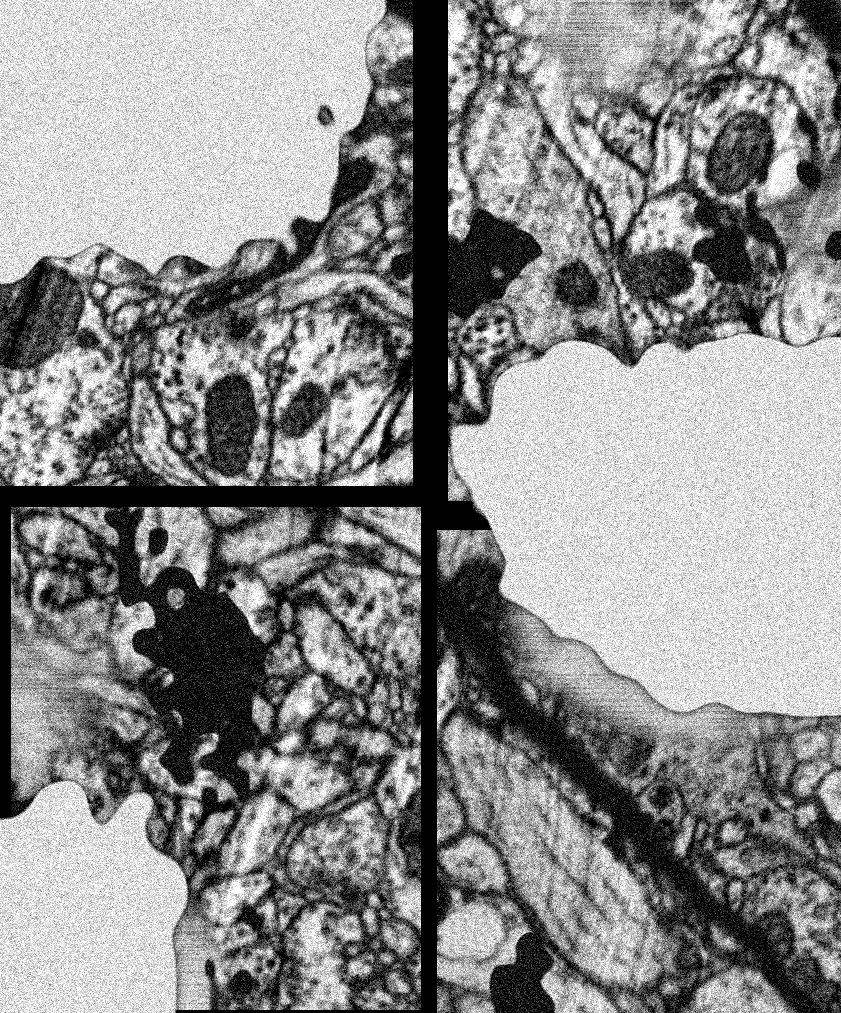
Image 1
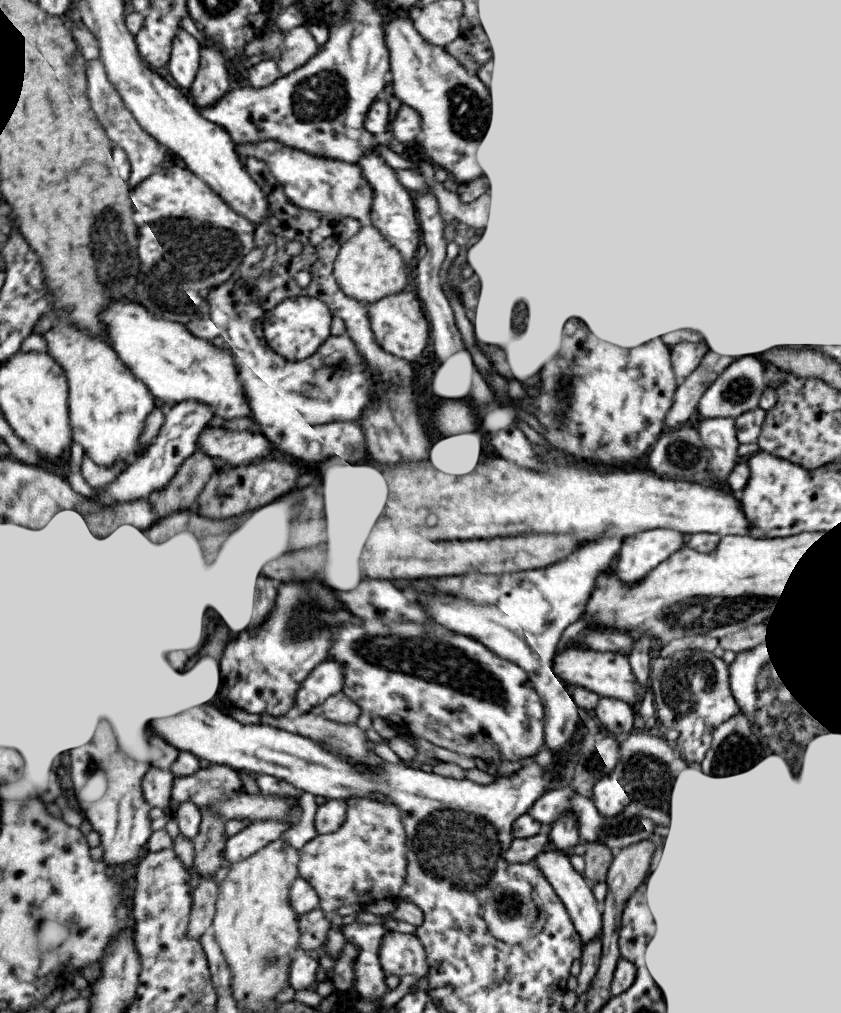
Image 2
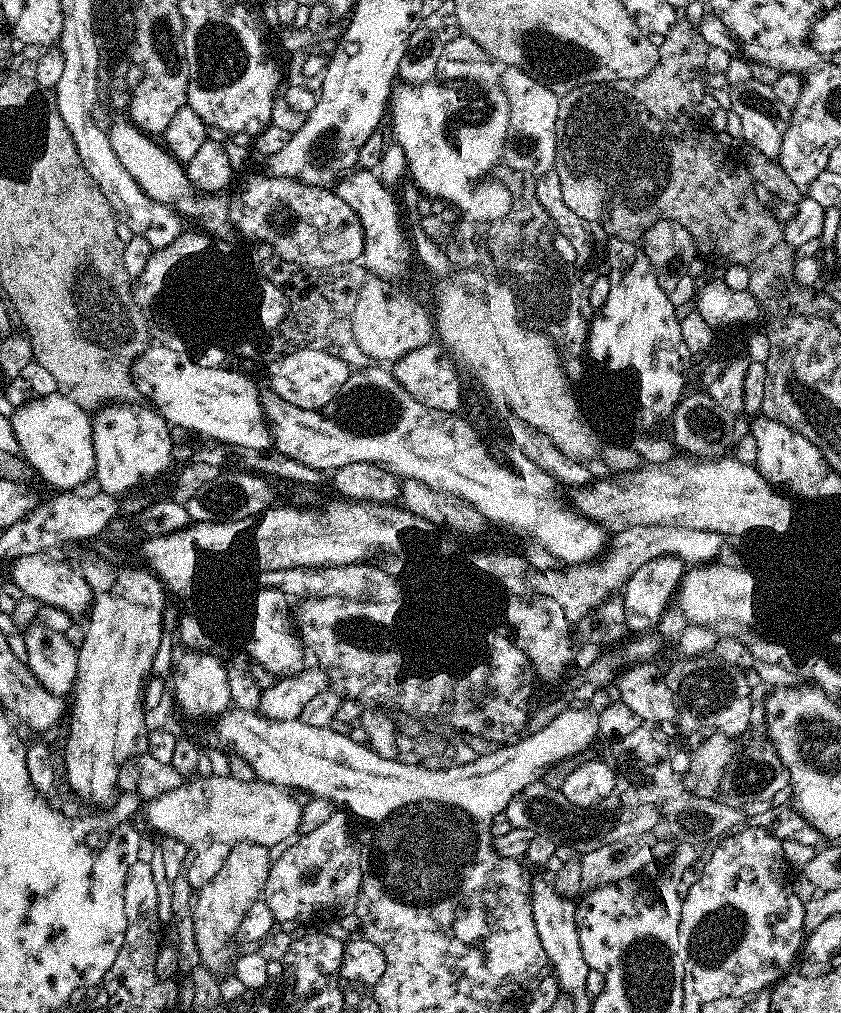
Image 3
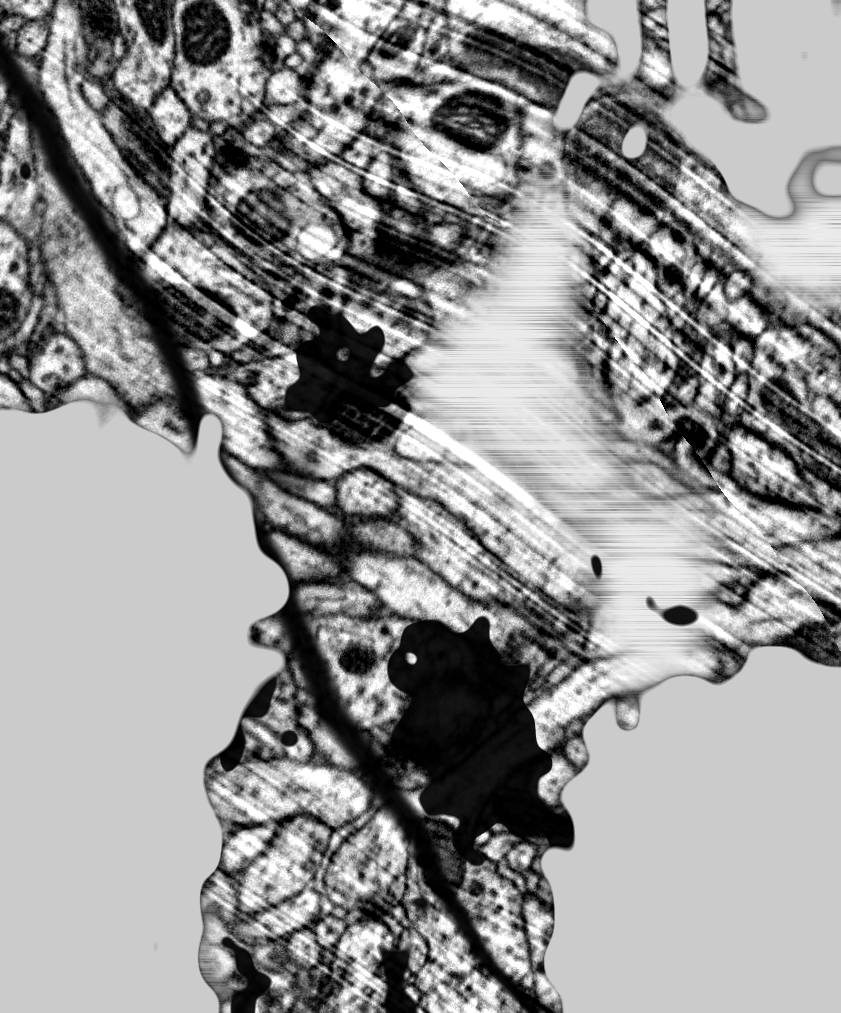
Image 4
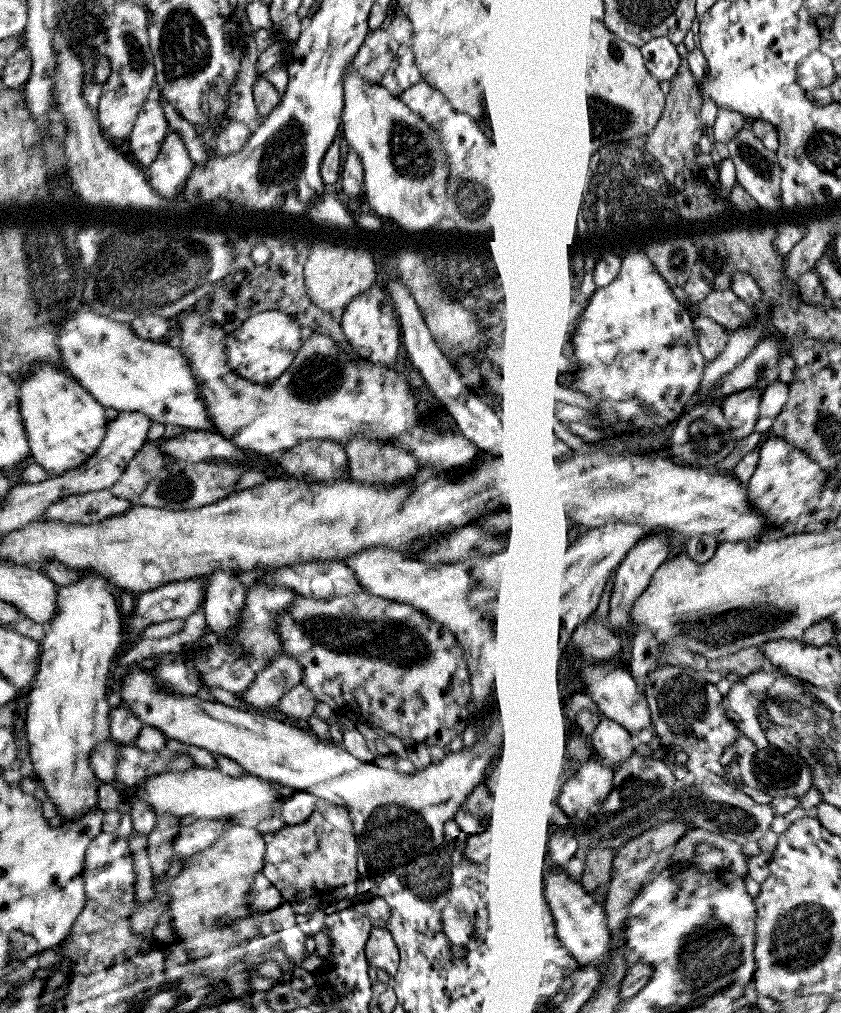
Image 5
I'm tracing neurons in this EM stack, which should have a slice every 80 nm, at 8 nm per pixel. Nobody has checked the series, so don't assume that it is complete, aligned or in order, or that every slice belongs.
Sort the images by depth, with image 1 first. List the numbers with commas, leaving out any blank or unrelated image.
1, 4, 3, 5, 2

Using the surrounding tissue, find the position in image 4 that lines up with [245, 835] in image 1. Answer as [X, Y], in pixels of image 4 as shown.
[277, 856]

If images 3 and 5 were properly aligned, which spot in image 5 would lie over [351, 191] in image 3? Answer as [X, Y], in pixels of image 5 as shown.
[311, 207]

